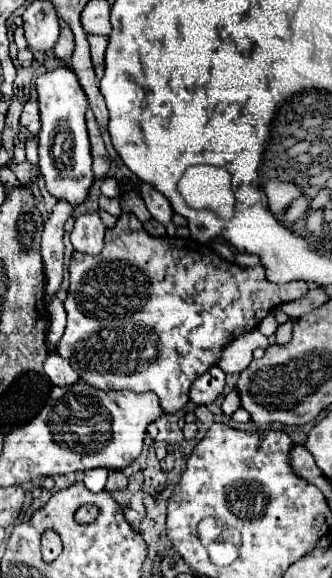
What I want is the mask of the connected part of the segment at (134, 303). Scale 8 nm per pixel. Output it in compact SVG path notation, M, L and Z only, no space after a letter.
M122 213L118 217L118 223L106 231L106 237L104 237L104 249L100 255L84 255L84 253L78 253L74 251L72 253L72 261L70 261L70 289L66 293L66 299L64 299L64 309L66 309L66 315L68 315L68 323L66 323L66 331L56 347L56 353L64 359L70 361L72 369L80 375L80 379L84 383L88 383L90 387L96 387L96 389L114 389L114 391L120 391L120 389L128 389L128 391L136 391L136 393L144 393L144 391L152 391L158 395L160 399L160 405L164 409L164 413L178 413L182 409L186 409L186 405L190 403L188 399L188 389L190 385L194 383L196 377L204 375L210 367L218 365L220 361L220 353L222 349L234 341L236 337L248 333L248 331L254 331L258 329L258 325L262 323L262 319L274 309L278 307L280 303L286 303L286 301L292 301L292 299L298 299L298 297L304 297L308 293L308 285L304 281L292 281L292 283L286 283L286 285L276 285L276 283L270 283L266 281L266 275L264 275L264 267L262 265L256 265L256 267L238 267L226 259L222 259L220 255L214 253L214 249L210 245L204 245L204 243L198 243L194 239L182 239L182 237L152 237L150 233L144 231L142 223L132 215L132 213Z

